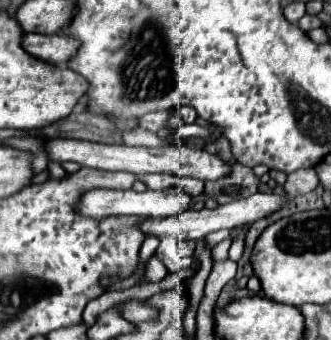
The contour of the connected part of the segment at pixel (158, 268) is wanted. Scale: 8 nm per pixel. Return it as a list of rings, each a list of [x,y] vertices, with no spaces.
[[[153,255],[145,269],[145,281],[161,281],[165,275],[167,275],[167,267],[163,265],[163,261],[157,255]]]

